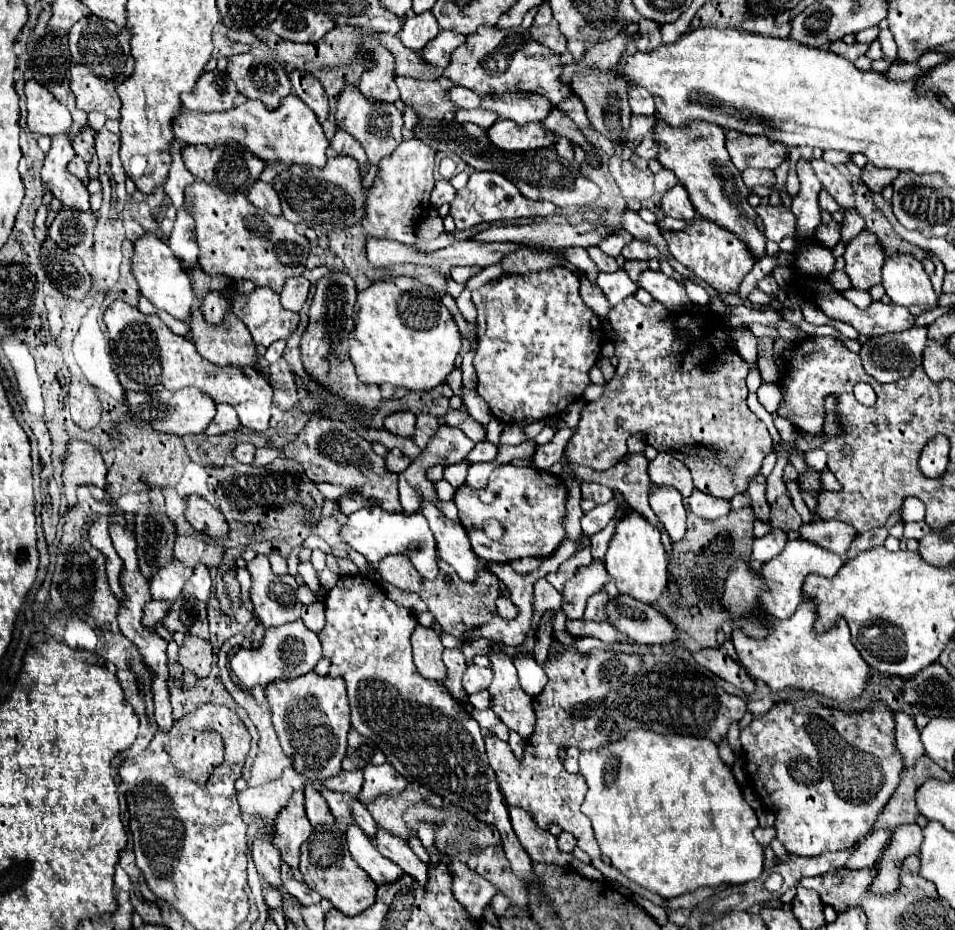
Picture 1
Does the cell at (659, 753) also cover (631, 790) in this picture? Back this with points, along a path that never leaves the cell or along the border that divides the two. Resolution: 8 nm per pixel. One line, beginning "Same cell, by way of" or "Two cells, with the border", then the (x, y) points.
Same cell, by way of (645, 771)

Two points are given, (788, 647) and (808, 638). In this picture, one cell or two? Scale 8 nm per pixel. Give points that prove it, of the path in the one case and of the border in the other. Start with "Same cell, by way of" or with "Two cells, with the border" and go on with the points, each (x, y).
Same cell, by way of (798, 641)

